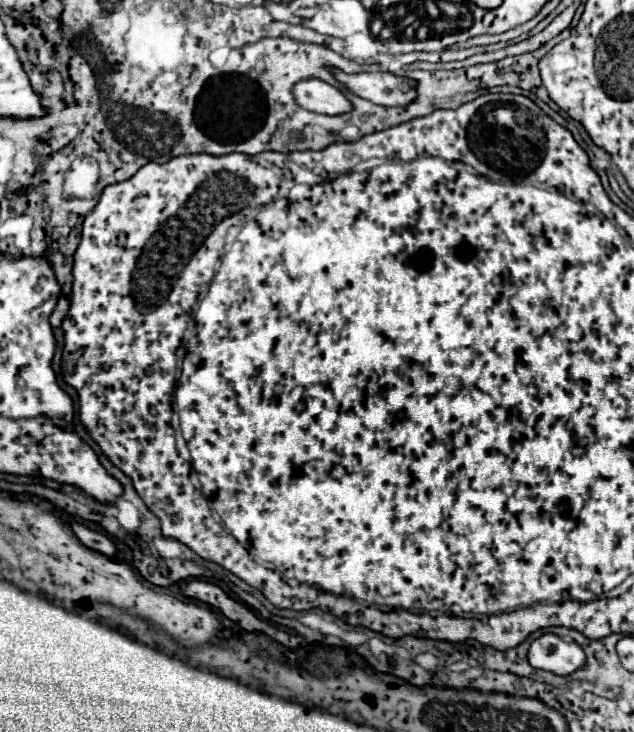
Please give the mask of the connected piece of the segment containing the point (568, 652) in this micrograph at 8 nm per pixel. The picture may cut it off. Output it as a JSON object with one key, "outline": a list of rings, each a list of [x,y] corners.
{"outline":[[[544,634],[532,642],[528,660],[534,668],[554,672],[558,676],[572,674],[580,664],[574,664],[574,642],[566,642],[556,634]]]}

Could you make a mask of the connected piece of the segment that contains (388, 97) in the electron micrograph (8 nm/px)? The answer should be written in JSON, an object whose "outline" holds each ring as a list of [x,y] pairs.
{"outline":[[[328,68],[332,76],[352,94],[380,106],[406,106],[414,100],[414,80],[400,78],[388,72],[376,74],[346,74],[338,68]]]}

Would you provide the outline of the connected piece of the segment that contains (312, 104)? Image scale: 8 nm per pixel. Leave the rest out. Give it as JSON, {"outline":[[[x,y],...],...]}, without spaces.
{"outline":[[[308,78],[308,80],[296,82],[292,92],[294,92],[294,100],[298,102],[298,106],[302,106],[310,112],[332,114],[332,116],[350,112],[350,102],[346,100],[346,96],[338,88],[330,86],[328,82],[318,80],[318,78]]]}

